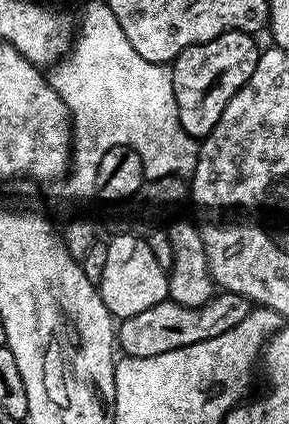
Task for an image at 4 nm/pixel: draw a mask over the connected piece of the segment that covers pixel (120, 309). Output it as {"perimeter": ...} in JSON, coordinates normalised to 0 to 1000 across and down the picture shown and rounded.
{"perimeter":[[[384,554],[367,575],[363,644],[349,644],[336,675],[356,717],[401,755],[422,757],[491,738],[498,729],[529,729],[529,719],[581,703],[578,642],[543,625],[505,561],[474,554]]]}

